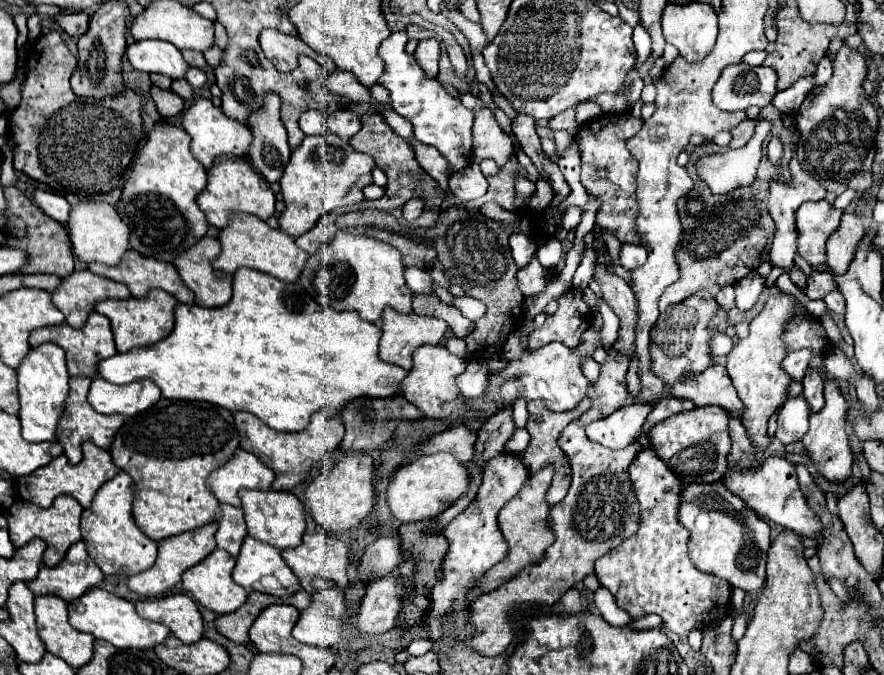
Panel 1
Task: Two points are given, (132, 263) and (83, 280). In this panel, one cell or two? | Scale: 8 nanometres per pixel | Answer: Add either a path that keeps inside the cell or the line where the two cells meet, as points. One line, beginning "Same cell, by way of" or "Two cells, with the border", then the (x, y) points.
Two cells, with the border (89, 269), (93, 274), (97, 274), (97, 276), (110, 278), (115, 282), (125, 284), (131, 296)

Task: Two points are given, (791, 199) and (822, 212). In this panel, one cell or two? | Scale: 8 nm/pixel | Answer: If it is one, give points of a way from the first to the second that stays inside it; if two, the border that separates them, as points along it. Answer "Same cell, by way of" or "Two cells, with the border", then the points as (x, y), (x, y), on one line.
Two cells, with the border (798, 253), (798, 234), (796, 227), (797, 208), (799, 208), (799, 206), (801, 206), (803, 202), (814, 201), (817, 198), (824, 198)

